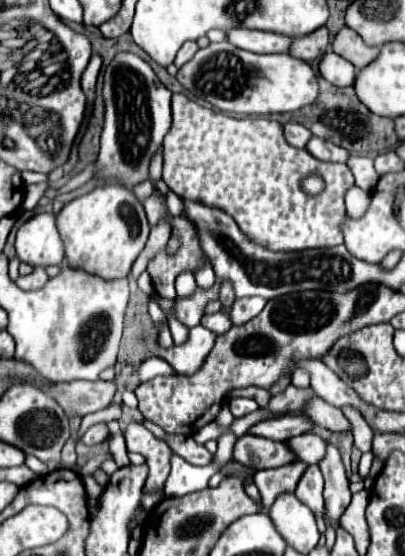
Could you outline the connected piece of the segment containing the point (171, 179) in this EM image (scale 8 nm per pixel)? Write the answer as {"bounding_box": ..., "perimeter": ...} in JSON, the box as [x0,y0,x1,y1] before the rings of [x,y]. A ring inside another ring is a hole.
{"bounding_box":[162,94,354,252],"perimeter":[[[174,94],[172,96],[172,128],[170,132],[166,134],[164,138],[164,174],[162,174],[162,180],[182,198],[190,198],[190,200],[202,200],[204,204],[210,204],[210,206],[218,206],[222,210],[226,210],[234,220],[236,224],[240,226],[240,230],[258,246],[264,246],[272,252],[300,252],[300,250],[310,250],[310,248],[320,248],[320,246],[338,246],[342,244],[342,232],[340,232],[340,222],[346,214],[346,208],[344,208],[344,194],[346,190],[354,184],[354,178],[352,178],[352,172],[346,164],[340,164],[340,162],[322,162],[314,156],[310,156],[308,150],[304,148],[294,148],[290,146],[286,140],[284,140],[284,134],[282,134],[282,126],[278,122],[274,122],[272,119],[266,117],[260,118],[261,114],[232,114],[224,113],[224,110],[214,110],[211,104],[206,104],[202,98],[196,98],[190,100],[188,96],[184,94]],[[310,172],[316,172],[324,178],[326,182],[326,188],[322,194],[318,196],[308,196],[306,192],[302,192],[300,188],[300,180],[304,176],[308,176]]]}

